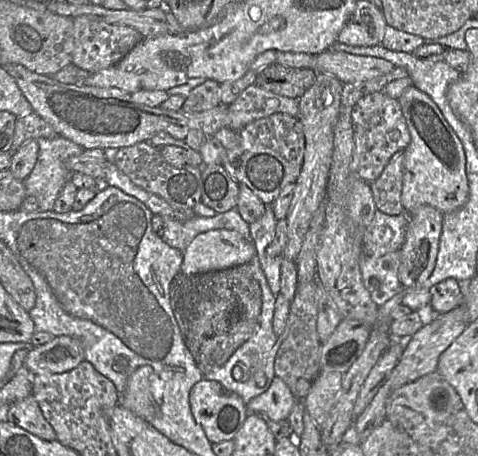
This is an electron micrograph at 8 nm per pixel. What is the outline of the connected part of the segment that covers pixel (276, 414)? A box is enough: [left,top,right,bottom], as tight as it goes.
[246,376,296,421]

